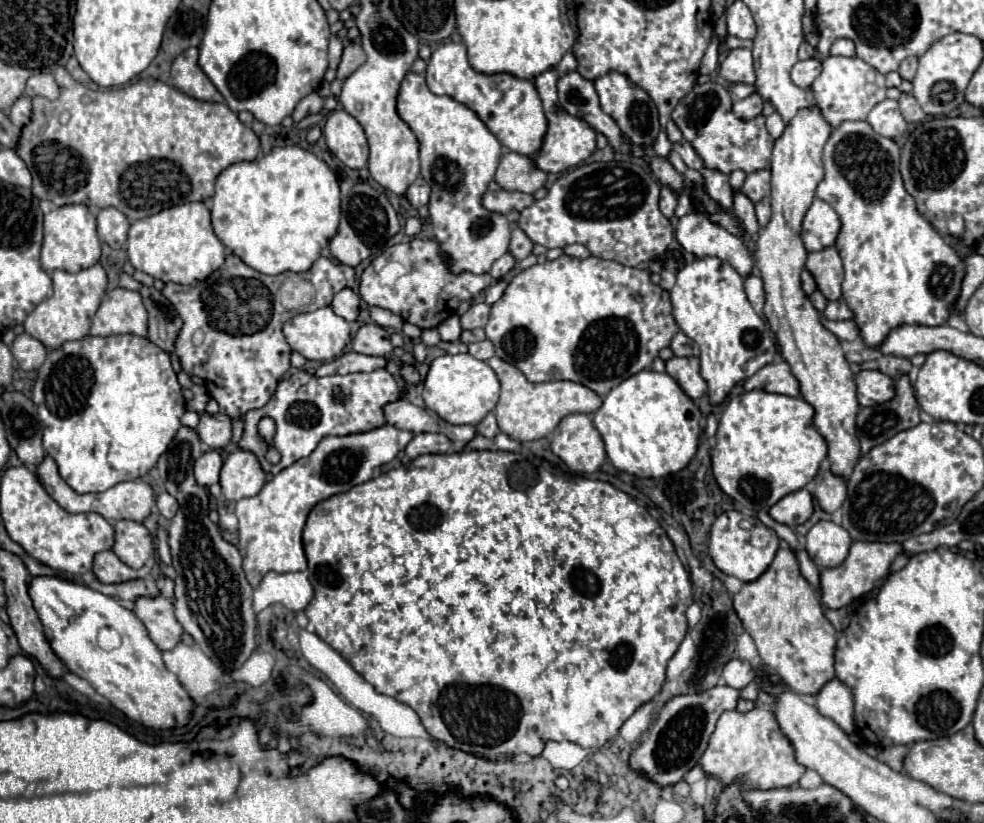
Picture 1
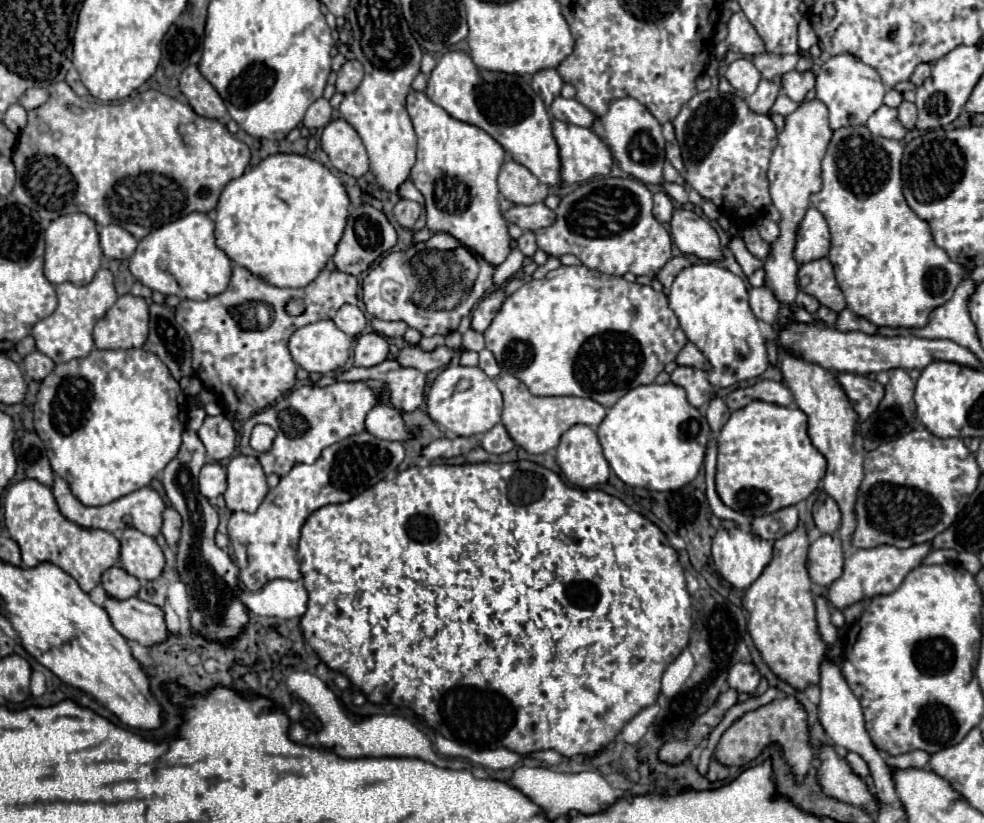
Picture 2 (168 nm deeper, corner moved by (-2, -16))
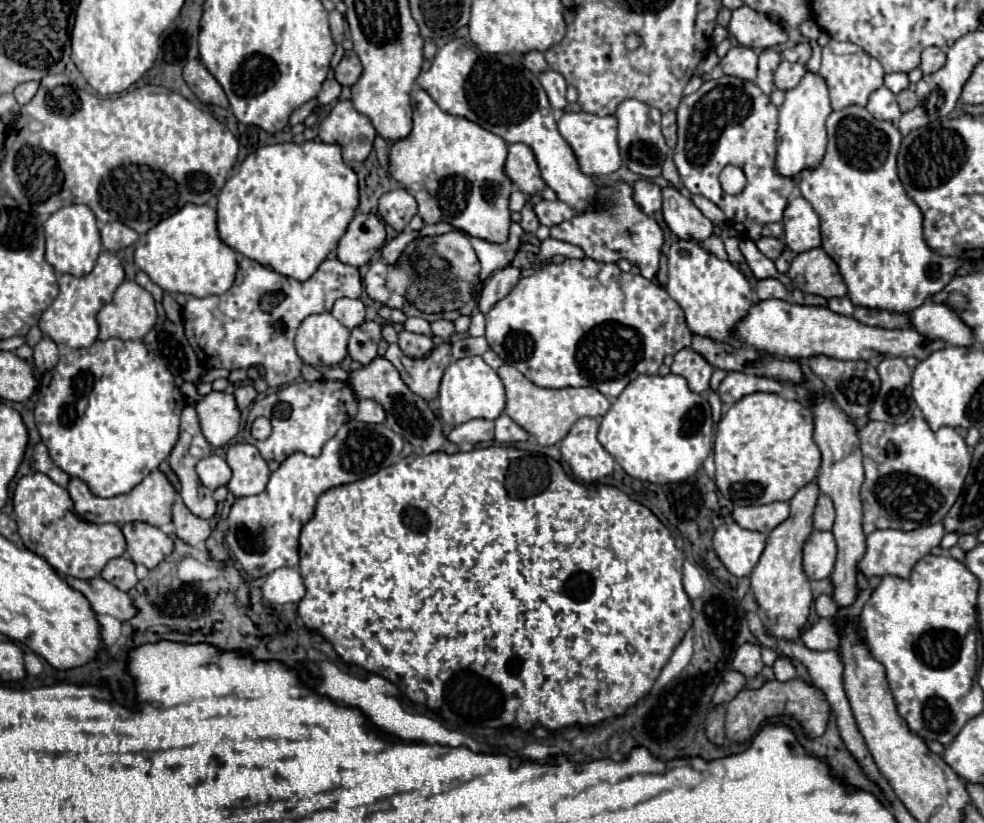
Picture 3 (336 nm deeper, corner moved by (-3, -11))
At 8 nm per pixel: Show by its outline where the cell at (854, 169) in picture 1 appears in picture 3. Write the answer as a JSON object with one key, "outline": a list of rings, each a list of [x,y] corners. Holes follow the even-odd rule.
{"outline":[[[849,105],[829,115],[827,137],[827,151],[819,165],[801,171],[799,191],[819,215],[823,237],[821,247],[839,265],[849,289],[849,299],[857,307],[875,307],[887,311],[909,313],[921,307],[927,297],[941,291],[949,279],[953,279],[955,271],[961,267],[961,259],[941,257],[923,241],[923,215],[919,207],[905,195],[905,189],[897,177],[895,157],[901,145],[901,133],[893,123],[873,119],[865,107]]]}

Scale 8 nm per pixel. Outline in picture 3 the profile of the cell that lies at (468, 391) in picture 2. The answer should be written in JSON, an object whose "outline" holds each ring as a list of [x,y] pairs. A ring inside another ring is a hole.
{"outline":[[[479,355],[465,357],[451,363],[441,379],[439,389],[441,417],[447,425],[455,427],[471,419],[497,419],[505,409],[505,387],[495,369],[491,369]]]}

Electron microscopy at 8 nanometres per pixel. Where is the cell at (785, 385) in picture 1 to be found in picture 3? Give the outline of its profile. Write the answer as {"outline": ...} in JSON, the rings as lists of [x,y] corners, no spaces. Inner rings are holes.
{"outline":[[[731,371],[731,373],[727,373],[727,377],[719,385],[719,397],[727,405],[733,405],[741,397],[745,397],[749,393],[755,393],[755,391],[779,393],[781,391],[781,383],[773,381],[773,379],[757,377],[757,375],[745,375],[745,373]]]}

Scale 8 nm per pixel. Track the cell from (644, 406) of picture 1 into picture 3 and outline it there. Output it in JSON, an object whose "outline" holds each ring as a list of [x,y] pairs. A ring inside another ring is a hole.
{"outline":[[[639,375],[623,389],[601,419],[599,443],[635,479],[659,485],[689,479],[713,447],[711,407],[679,375]]]}

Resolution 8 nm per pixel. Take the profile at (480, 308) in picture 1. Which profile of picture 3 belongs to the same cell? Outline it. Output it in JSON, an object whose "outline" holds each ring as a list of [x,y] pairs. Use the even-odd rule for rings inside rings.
{"outline":[[[509,265],[505,269],[499,269],[497,273],[493,273],[483,287],[481,299],[479,299],[479,311],[487,313],[499,299],[503,299],[521,279],[521,269]]]}

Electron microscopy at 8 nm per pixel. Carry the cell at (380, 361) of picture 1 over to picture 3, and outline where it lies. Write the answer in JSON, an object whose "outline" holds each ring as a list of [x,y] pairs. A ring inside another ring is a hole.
{"outline":[[[443,341],[419,359],[407,357],[399,345],[389,345],[385,357],[397,367],[401,379],[415,395],[421,395],[425,401],[433,401],[437,397],[443,371],[451,363],[451,343]]]}

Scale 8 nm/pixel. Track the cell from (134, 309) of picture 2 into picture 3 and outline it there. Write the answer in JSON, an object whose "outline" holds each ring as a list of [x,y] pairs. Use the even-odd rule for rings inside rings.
{"outline":[[[123,281],[113,299],[99,311],[99,339],[143,339],[157,321],[151,293],[135,281]]]}

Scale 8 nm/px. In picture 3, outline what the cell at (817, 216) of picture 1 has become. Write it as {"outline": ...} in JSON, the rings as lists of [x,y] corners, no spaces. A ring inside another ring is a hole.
{"outline":[[[795,197],[787,203],[781,221],[785,229],[785,243],[791,251],[803,253],[821,245],[819,217],[803,197]]]}

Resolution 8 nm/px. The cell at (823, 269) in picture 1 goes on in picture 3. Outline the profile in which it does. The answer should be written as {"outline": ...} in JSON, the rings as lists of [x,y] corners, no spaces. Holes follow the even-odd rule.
{"outline":[[[821,247],[799,253],[793,259],[787,277],[791,279],[793,289],[803,293],[821,295],[825,299],[847,295],[847,285],[843,283],[837,263]]]}

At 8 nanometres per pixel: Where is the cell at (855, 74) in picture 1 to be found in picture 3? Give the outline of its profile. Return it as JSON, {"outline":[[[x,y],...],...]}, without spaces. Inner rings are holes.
{"outline":[[[831,39],[825,47],[823,47],[823,59],[821,59],[821,69],[819,73],[825,77],[827,87],[829,87],[829,95],[831,95],[831,107],[835,111],[839,111],[841,107],[847,107],[849,103],[857,103],[861,107],[865,107],[869,95],[883,85],[883,67],[881,63],[871,57],[869,53],[865,53],[859,45],[855,43],[841,43]]]}

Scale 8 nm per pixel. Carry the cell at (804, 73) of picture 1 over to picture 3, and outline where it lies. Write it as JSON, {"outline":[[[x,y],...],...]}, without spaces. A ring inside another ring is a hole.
{"outline":[[[781,61],[781,65],[775,71],[773,81],[775,81],[775,87],[777,89],[789,91],[789,89],[793,89],[801,81],[803,75],[805,75],[805,67],[803,65],[789,63],[789,61]]]}

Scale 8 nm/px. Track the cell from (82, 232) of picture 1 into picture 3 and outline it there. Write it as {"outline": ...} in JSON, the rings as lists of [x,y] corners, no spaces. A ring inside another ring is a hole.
{"outline":[[[69,205],[55,211],[45,221],[45,239],[47,239],[47,255],[45,255],[47,263],[51,263],[57,273],[69,273],[75,277],[87,275],[95,267],[95,261],[103,249],[97,219],[93,211],[89,211],[89,207],[85,205]]]}

